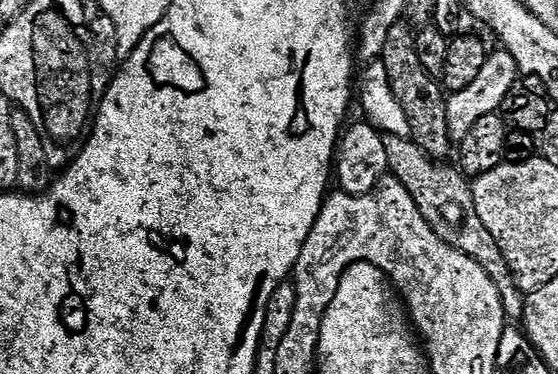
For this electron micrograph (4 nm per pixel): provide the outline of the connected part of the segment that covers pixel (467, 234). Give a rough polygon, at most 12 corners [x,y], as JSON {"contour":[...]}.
{"contour":[[385,136],[392,179],[443,242],[479,262],[506,317],[526,293],[460,167]]}

